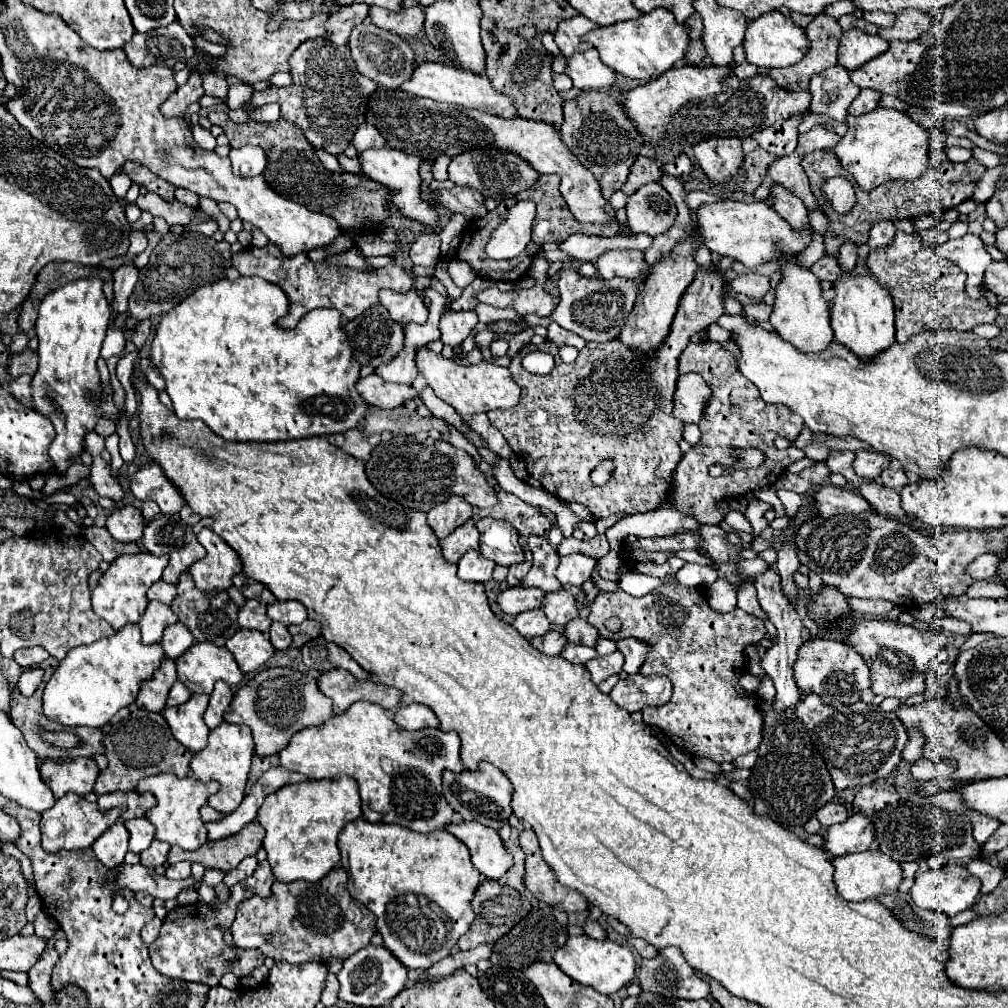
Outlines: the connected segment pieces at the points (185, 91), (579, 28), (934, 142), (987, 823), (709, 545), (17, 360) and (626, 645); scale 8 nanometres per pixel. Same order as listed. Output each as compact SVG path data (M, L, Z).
M193 71L189 81L181 87L177 87L177 91L161 105L161 113L165 117L181 117L185 115L185 109L199 101L203 97L203 85L201 85L201 73L199 71Z
M583 15L571 17L571 19L559 23L559 29L555 33L555 43L559 45L559 49L561 49L561 53L565 57L573 55L575 51L585 51L591 45L587 41L583 41L583 35L589 33L591 29L595 29L595 27L599 27L599 25L597 23L591 23Z
M937 127L927 130L929 133L929 155L932 153L932 156L936 156L938 164L943 162L946 159L945 154L942 153L942 149L945 148L945 143L939 139L939 129Z
M971 815L971 817L975 819L975 823L973 823L973 837L975 837L977 843L985 843L995 833L995 829L999 827L999 823L989 819L989 817L983 817L983 815Z
M699 525L699 535L703 537L703 549L717 561L733 561L739 563L741 557L737 553L741 551L739 547L731 547L725 543L725 531L719 525Z
M29 349L9 357L9 373L11 373L11 377L19 377L23 373L35 373L35 369L37 369L37 353L33 353Z
M619 639L617 641L617 649L623 653L625 657L625 665L623 665L623 671L627 675L635 675L639 671L639 667L643 665L643 659L647 655L645 649L649 649L643 641L639 639Z

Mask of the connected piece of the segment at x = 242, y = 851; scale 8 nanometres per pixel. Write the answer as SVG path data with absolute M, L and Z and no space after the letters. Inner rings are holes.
M253 821L245 825L239 833L213 843L205 843L195 851L183 851L183 849L171 847L167 863L171 865L177 861L191 861L191 863L201 863L205 867L215 867L227 873L235 869L245 857L255 855L261 849L263 837L265 837L265 829L257 821Z

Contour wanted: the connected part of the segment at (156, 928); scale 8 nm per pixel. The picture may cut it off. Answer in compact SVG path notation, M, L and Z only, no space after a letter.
M153 919L151 923L147 923L145 927L143 927L143 931L141 931L141 937L143 937L143 941L145 941L145 945L151 945L157 937L159 937L159 931L161 931L161 925L163 925L163 921L161 919Z

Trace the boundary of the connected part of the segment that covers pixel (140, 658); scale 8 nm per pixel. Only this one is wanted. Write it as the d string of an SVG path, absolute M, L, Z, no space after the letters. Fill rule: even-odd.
M137 623L135 625L125 625L113 637L99 639L99 641L95 641L91 645L83 645L83 647L79 645L79 647L71 649L71 653L67 653L67 657L59 663L53 677L45 685L43 711L49 719L59 721L67 727L79 727L79 725L103 727L105 723L111 721L111 717L119 709L129 707L137 699L137 693L139 693L141 685L153 677L153 671L161 665L163 659L165 659L165 653L163 653L163 647L159 643L157 645L143 645L141 643Z

